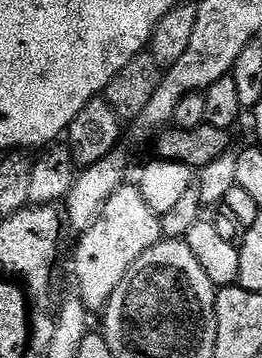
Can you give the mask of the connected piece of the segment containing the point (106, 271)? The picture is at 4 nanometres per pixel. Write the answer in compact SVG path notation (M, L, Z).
M122 184L111 200L107 200L95 224L87 227L80 238L73 254L73 274L77 277L75 294L90 315L97 316L104 311L111 296L115 296L115 288L123 284L123 276L131 272L131 264L135 264L135 260L156 242L162 241L161 219L147 208L147 200L143 200L143 192L136 184Z

